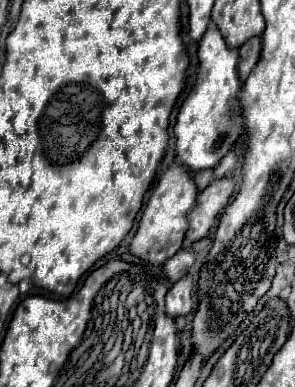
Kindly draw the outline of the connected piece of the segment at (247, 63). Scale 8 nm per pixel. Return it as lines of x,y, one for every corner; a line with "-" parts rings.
251,37
241,49
241,61
239,61
239,77
241,81
245,81
245,77
253,71
253,67
257,65
259,57
261,57
261,37

